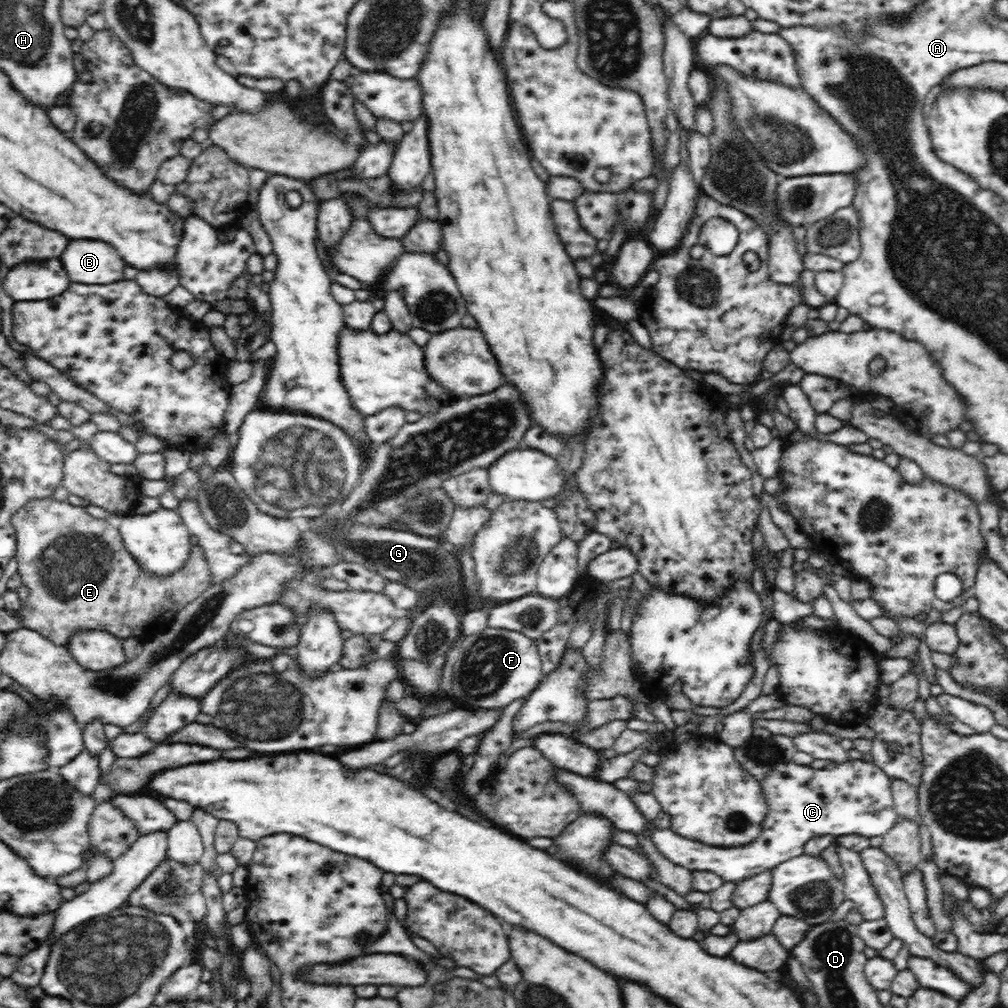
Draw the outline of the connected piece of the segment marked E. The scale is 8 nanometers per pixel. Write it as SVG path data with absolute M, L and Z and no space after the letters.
M40 498L30 500L12 516L17 539L17 572L22 584L29 588L29 596L22 601L18 617L24 627L40 633L57 645L66 644L73 632L106 631L121 640L136 637L143 644L158 636L182 608L196 600L211 584L210 567L205 552L198 545L191 546L190 556L182 568L170 576L148 574L129 554L115 521L96 519L68 501Z

